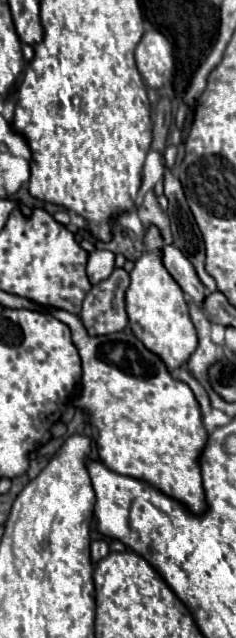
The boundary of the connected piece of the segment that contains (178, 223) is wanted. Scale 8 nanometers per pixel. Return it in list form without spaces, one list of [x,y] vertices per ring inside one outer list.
[[[165,166],[165,172],[163,172],[163,188],[165,188],[165,196],[169,200],[167,214],[169,214],[175,246],[195,266],[195,272],[197,272],[199,280],[209,290],[217,290],[215,280],[205,272],[205,246],[203,246],[203,238],[201,238],[201,232],[199,232],[199,228],[195,224],[195,218],[193,218],[193,214],[189,210],[189,204],[185,200],[181,182],[175,178],[175,174],[167,166]]]

